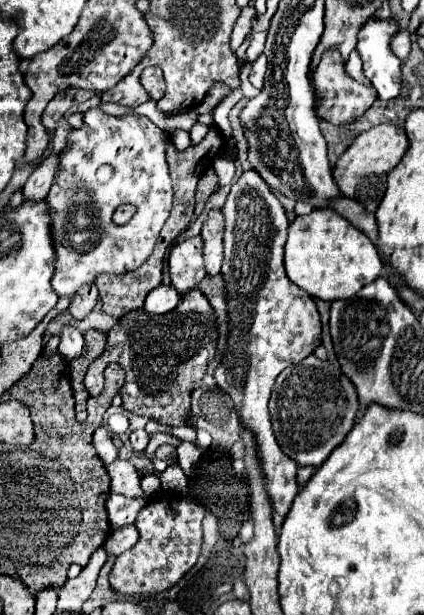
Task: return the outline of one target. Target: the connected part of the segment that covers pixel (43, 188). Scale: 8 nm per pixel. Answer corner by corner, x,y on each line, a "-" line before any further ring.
54,154
54,156
48,156
46,160
42,160
34,166
34,172
30,174
26,186
22,188
22,194
26,200
38,202
38,200
46,198
54,178
56,178
58,162
60,162
60,154

